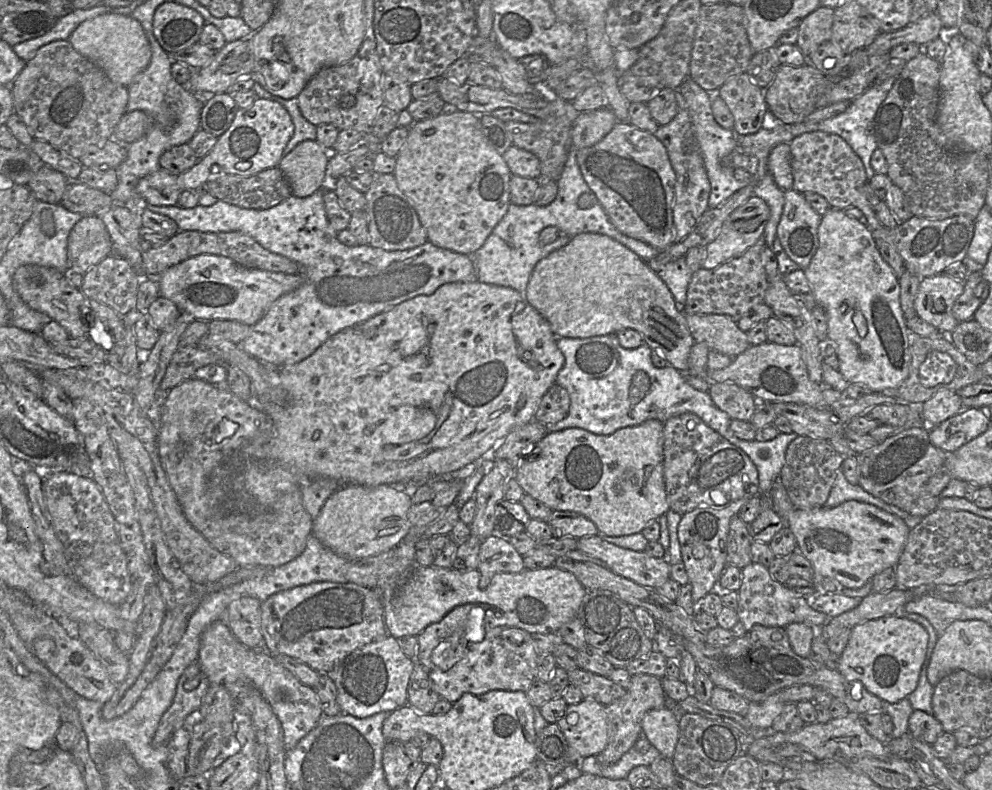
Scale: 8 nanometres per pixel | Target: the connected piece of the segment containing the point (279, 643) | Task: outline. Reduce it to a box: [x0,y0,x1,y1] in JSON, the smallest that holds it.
[261,581,387,674]

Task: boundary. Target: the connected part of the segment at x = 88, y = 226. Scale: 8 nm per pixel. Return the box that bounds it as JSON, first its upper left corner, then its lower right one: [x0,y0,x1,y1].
[68,216,113,274]

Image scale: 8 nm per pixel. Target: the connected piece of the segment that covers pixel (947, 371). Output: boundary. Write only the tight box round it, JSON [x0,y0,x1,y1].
[919,351,957,388]

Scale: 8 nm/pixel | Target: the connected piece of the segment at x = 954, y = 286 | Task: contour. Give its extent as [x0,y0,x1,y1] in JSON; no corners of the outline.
[914,273,964,335]

